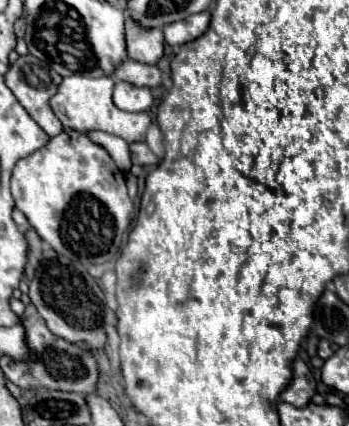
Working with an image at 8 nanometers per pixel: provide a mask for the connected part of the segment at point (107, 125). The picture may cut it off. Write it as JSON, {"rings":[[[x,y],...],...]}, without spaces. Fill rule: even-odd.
{"rings":[[[80,74],[68,76],[58,86],[58,92],[50,98],[50,108],[64,128],[72,128],[78,132],[102,130],[102,132],[120,136],[126,142],[142,142],[152,122],[150,116],[146,112],[132,114],[132,112],[122,112],[120,108],[116,108],[112,102],[112,88],[114,88],[112,76],[100,76],[100,78],[86,78]]]}

